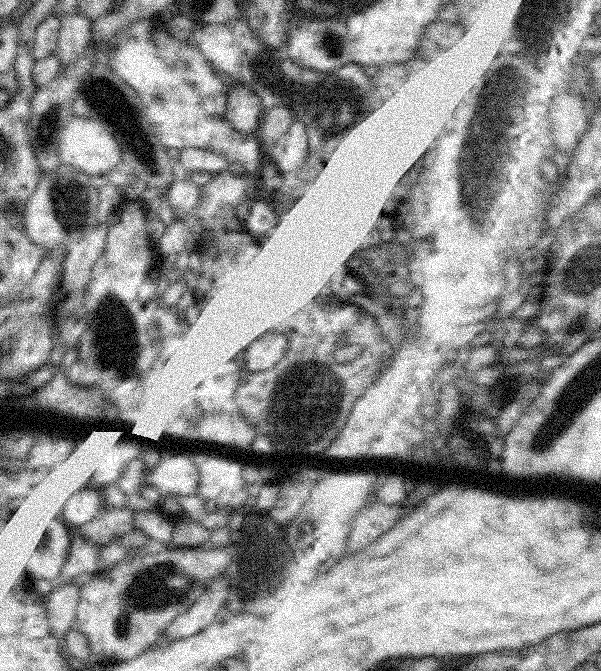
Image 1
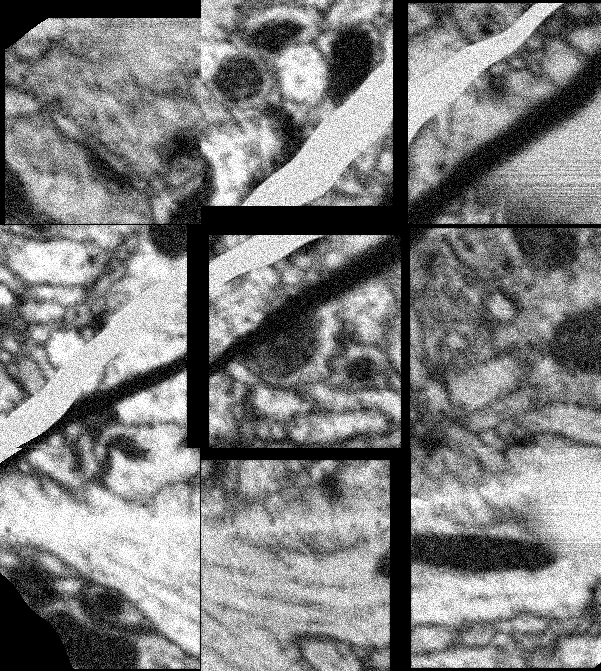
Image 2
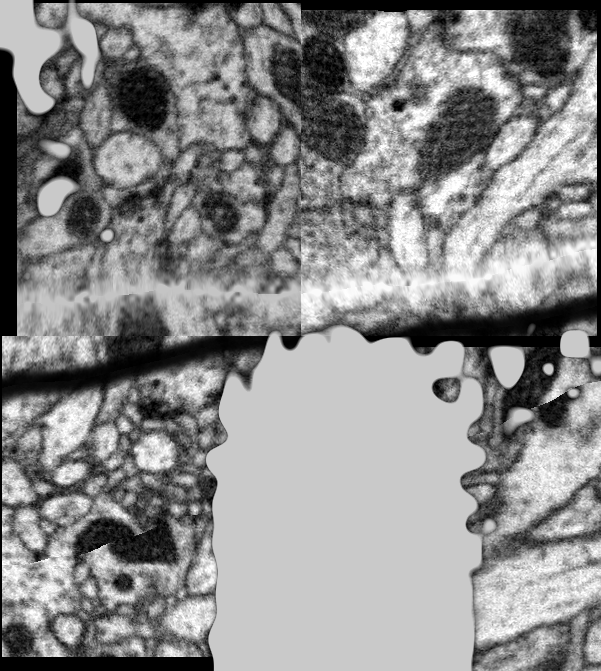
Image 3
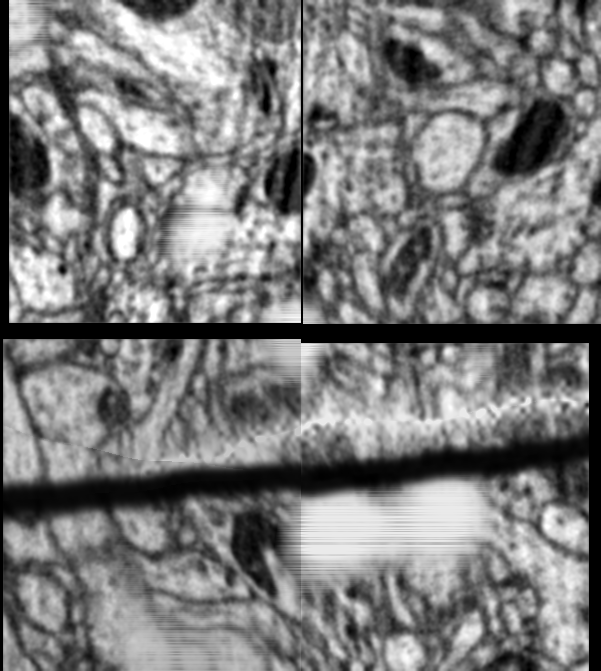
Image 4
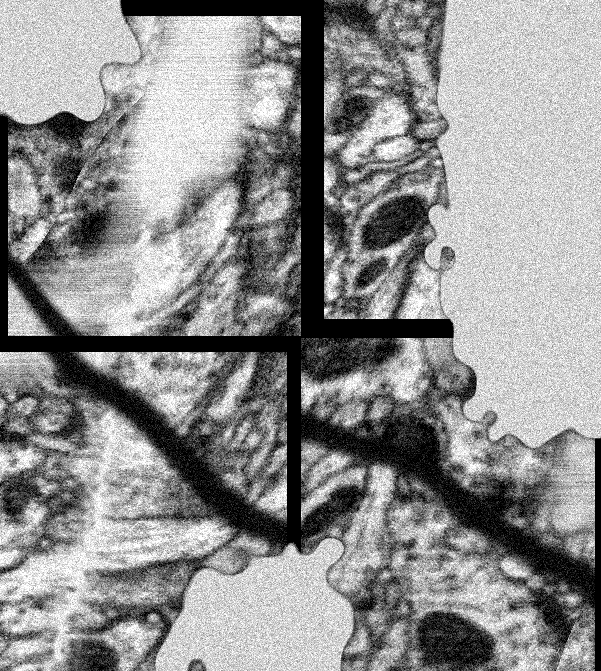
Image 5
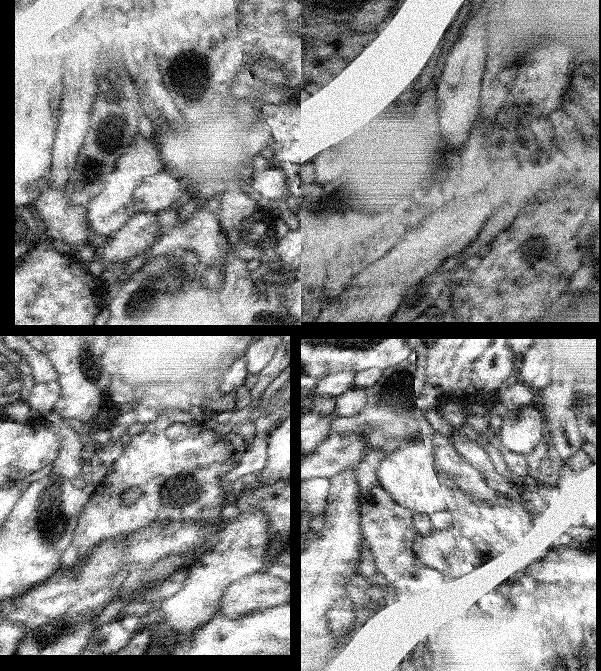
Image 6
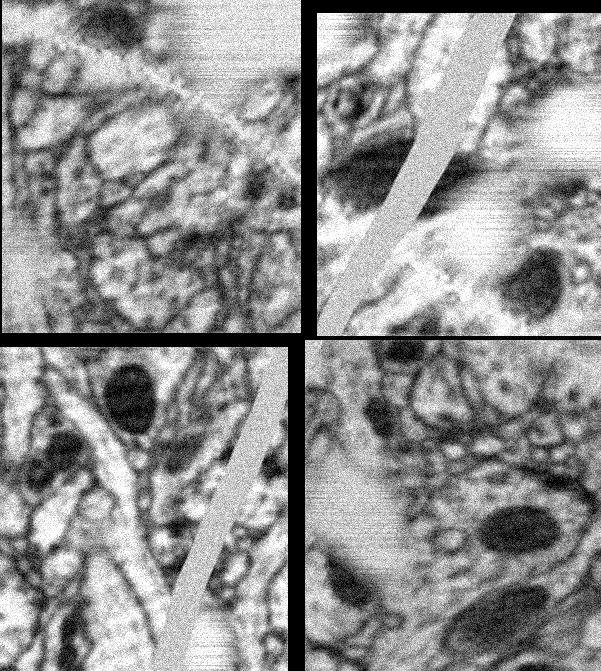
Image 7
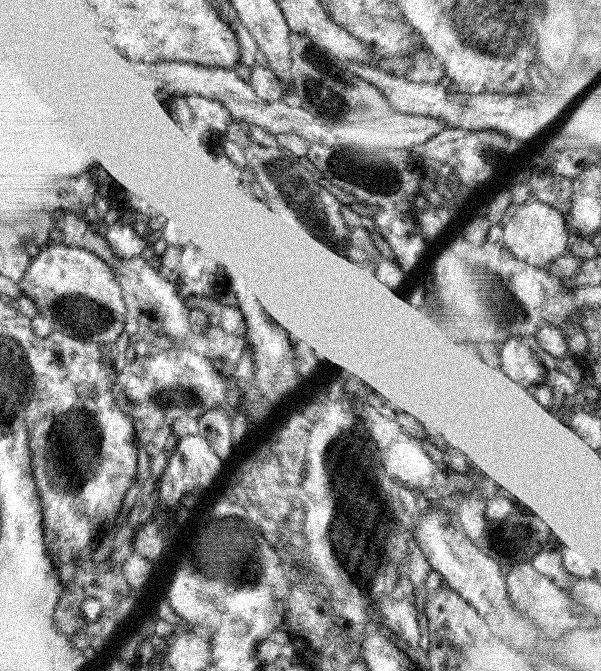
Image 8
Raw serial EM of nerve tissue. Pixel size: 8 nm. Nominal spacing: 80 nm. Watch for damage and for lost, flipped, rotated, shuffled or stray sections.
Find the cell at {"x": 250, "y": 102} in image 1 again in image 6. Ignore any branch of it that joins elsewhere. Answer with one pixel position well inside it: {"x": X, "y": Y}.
{"x": 519, "y": 433}

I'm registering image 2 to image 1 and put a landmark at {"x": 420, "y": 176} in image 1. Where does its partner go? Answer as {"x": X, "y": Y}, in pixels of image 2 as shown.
{"x": 546, "y": 272}

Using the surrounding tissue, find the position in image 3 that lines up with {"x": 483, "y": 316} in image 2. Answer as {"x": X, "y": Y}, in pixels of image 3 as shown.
{"x": 362, "y": 234}

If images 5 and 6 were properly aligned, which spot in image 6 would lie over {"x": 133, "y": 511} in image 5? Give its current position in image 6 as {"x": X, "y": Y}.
{"x": 145, "y": 515}

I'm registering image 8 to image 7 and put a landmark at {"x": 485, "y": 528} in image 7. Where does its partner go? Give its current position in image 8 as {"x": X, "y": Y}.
{"x": 89, "y": 420}

